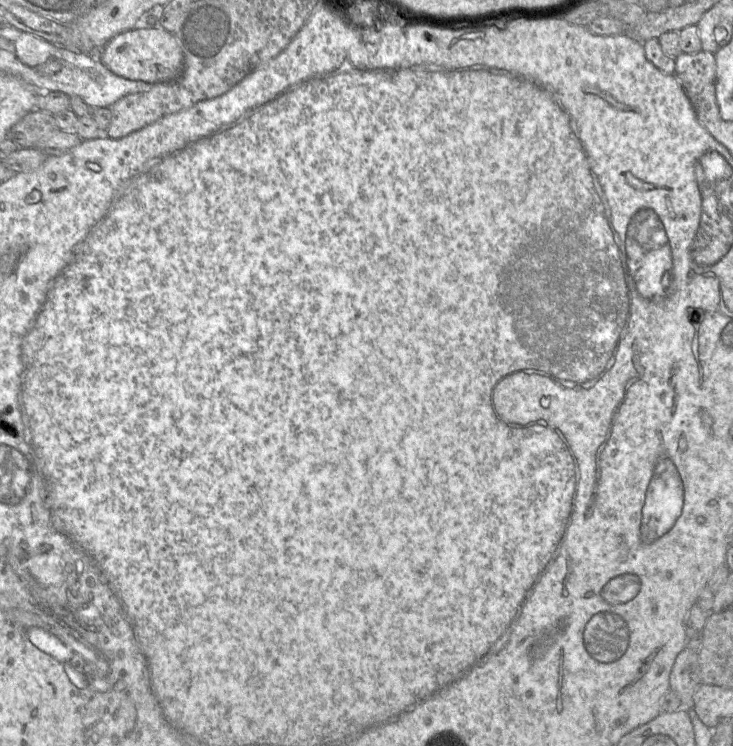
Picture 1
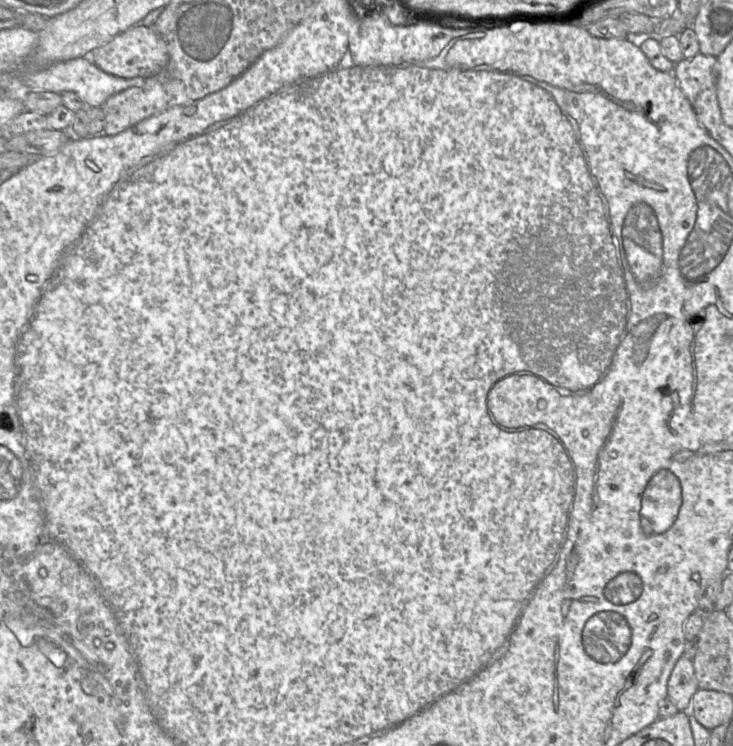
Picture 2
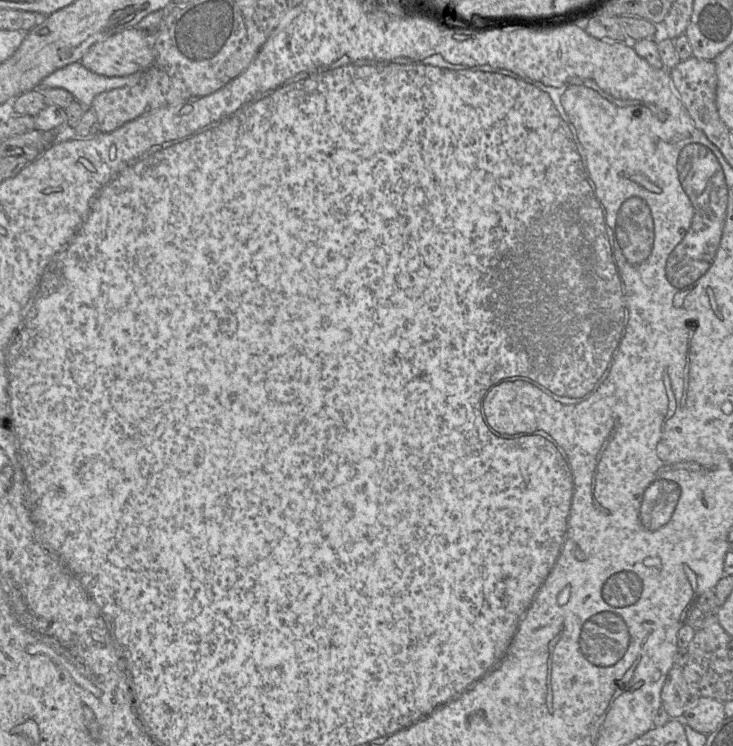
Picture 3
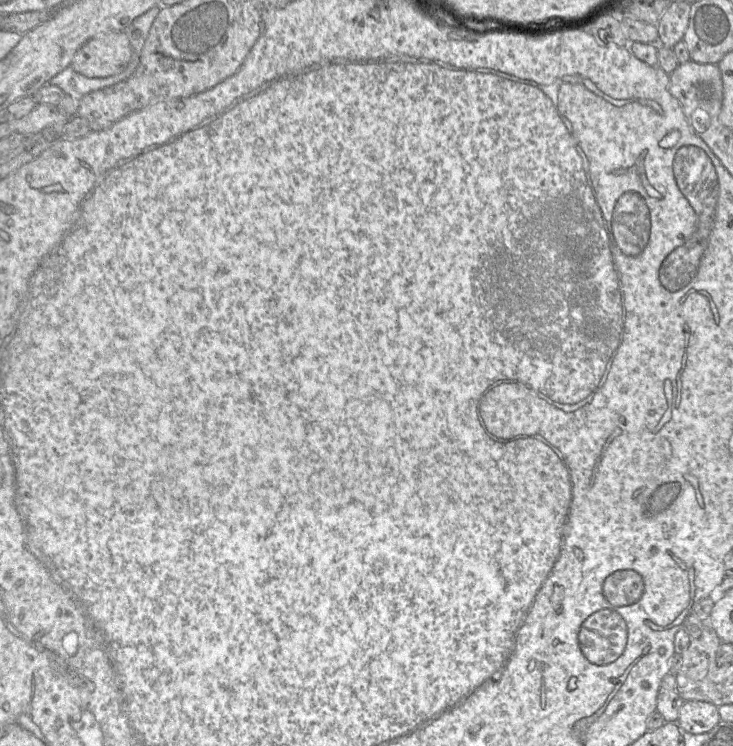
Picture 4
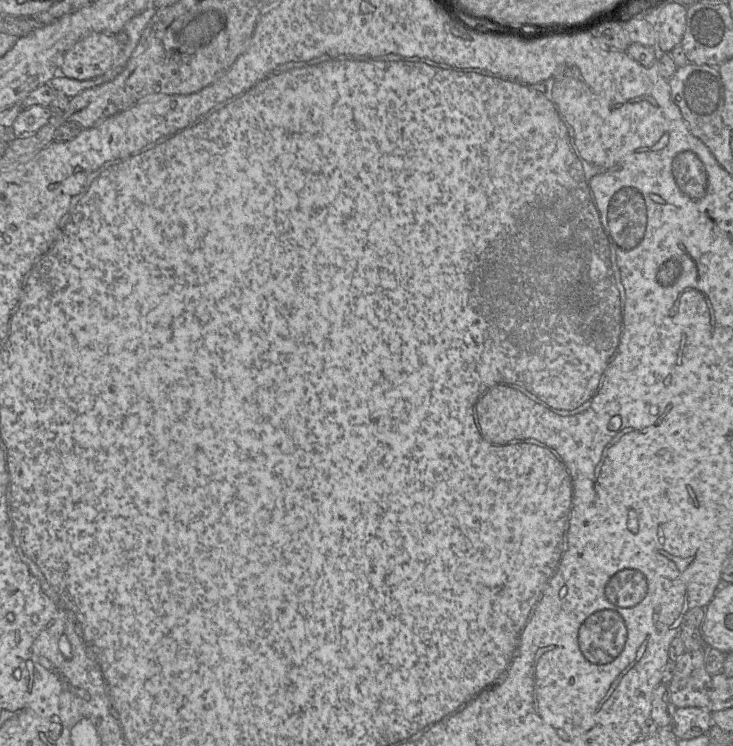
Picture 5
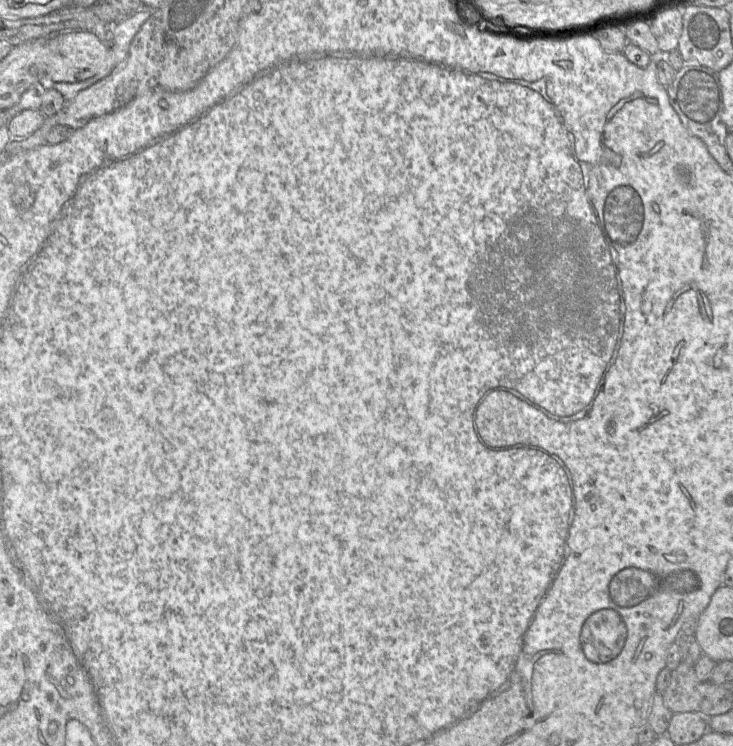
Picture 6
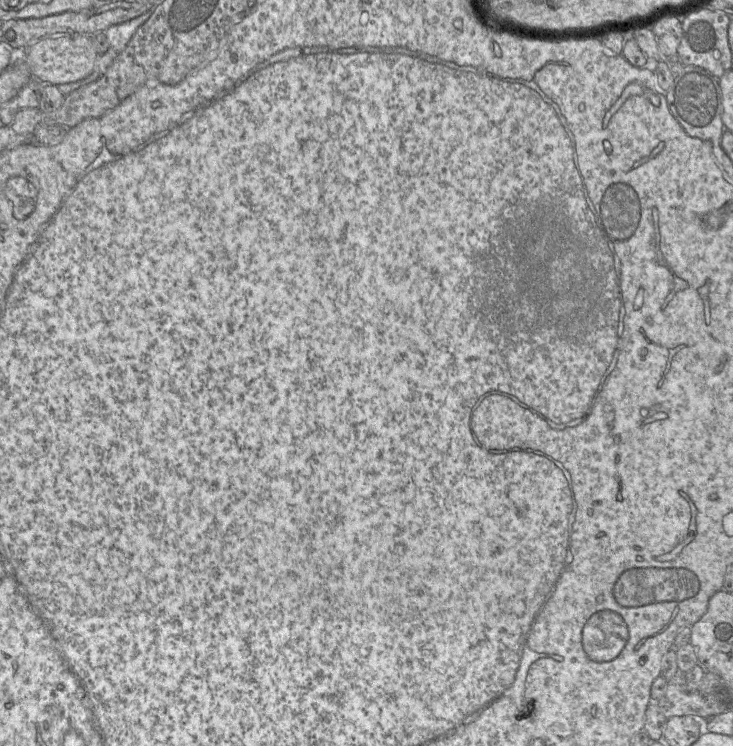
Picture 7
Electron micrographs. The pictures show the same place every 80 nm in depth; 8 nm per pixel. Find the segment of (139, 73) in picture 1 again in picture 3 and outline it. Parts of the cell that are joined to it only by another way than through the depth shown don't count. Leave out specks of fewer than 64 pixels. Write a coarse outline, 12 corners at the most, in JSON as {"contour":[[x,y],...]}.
{"contour":[[137,27],[95,43],[80,60],[107,77],[144,72],[152,38]]}

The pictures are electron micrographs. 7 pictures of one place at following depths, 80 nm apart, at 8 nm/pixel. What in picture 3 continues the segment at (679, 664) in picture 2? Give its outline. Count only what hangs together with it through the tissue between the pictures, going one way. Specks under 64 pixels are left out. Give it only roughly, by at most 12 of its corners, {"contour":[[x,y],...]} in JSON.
{"contour":[[673,666],[661,691],[671,719],[681,719],[690,700],[683,667]]}

